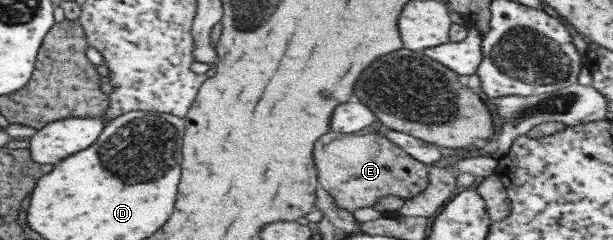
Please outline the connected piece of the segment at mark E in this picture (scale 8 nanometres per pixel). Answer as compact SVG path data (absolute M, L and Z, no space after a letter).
M367 130L341 133L327 132L313 144L318 187L325 190L338 209L352 214L356 208L371 207L377 198L386 196L410 199L421 193L428 184L428 169L422 162L403 152L386 136Z

